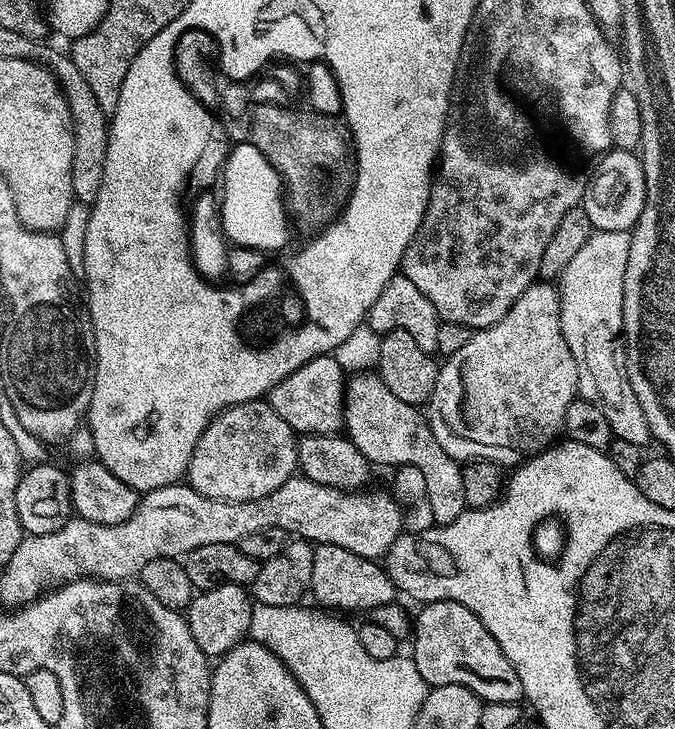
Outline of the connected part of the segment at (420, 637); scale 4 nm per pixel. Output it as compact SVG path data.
M453 600L430 602L421 609L414 616L414 627L410 633L410 658L429 686L466 686L466 690L473 692L484 704L520 704L524 700L522 682L518 682L518 674L514 666L510 666L510 658L502 654L502 646L494 642L494 634L482 626L474 613Z

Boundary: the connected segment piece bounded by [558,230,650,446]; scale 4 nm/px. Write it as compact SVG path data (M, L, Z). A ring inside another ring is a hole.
M593 231L558 278L560 325L566 346L570 346L570 354L574 354L578 366L579 395L604 409L615 439L644 446L650 440L646 414L642 414L642 406L634 398L634 386L630 386L618 355L624 331L624 283L631 241L631 232Z

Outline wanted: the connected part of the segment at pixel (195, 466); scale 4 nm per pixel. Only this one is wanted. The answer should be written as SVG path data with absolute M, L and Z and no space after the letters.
M263 399L225 408L206 426L188 463L186 483L198 494L226 502L266 498L297 471L297 433Z

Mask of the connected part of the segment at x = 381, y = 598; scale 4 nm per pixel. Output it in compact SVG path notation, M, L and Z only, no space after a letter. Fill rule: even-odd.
M318 544L314 547L314 574L310 596L311 599L317 600L315 601L317 605L328 610L341 608L344 612L368 614L378 606L395 601L398 589L377 561L367 560L358 554L350 554L350 550L342 546Z

